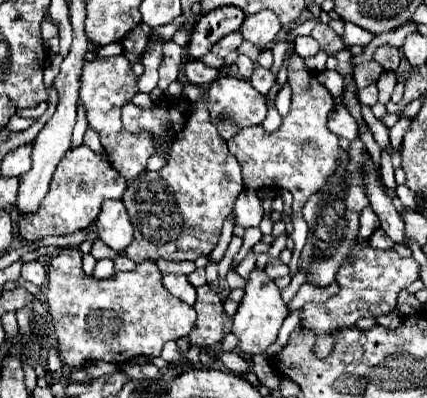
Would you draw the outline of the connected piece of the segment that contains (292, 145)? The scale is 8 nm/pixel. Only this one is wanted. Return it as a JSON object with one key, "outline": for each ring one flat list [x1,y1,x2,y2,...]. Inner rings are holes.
{"outline":[[292,55,288,63,288,83,292,87,292,105,290,113,282,119,282,125,274,133,266,133,262,125,254,125,240,129,240,135,232,137,228,141,228,151,238,159,242,167,242,179,246,189,286,189,294,195,294,231,292,231,292,259,288,263,290,267,290,277,296,275,298,271,298,261,300,261,300,251,308,239,308,225,304,223,300,215,300,207,308,197,326,183,326,177,332,175,336,169,338,157,344,155,344,149,338,145,338,137,332,135,326,127,328,113,334,109,334,99,330,91,318,83,316,75,308,71,302,63,304,59,300,55]]}

